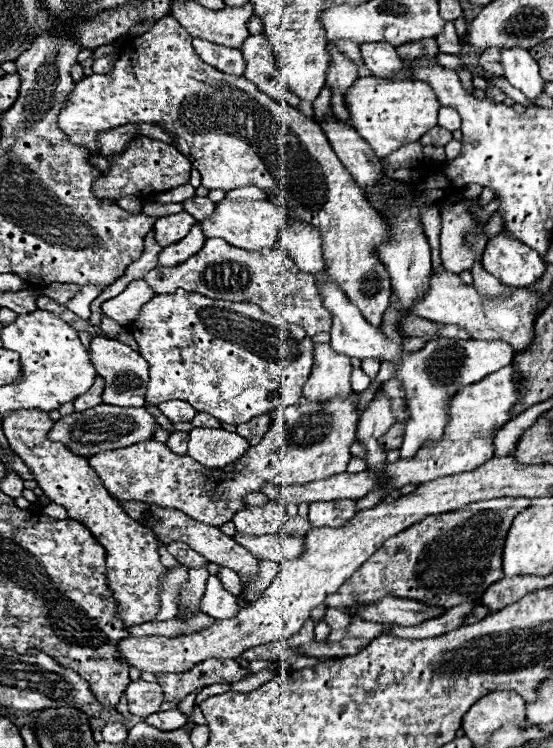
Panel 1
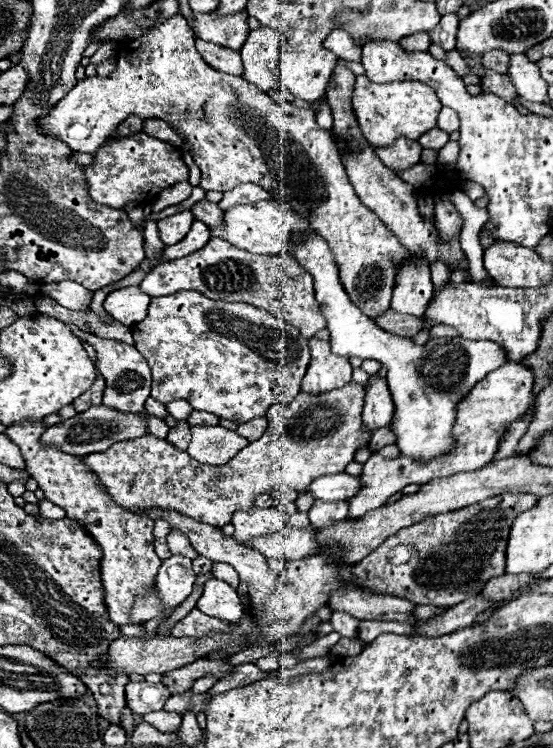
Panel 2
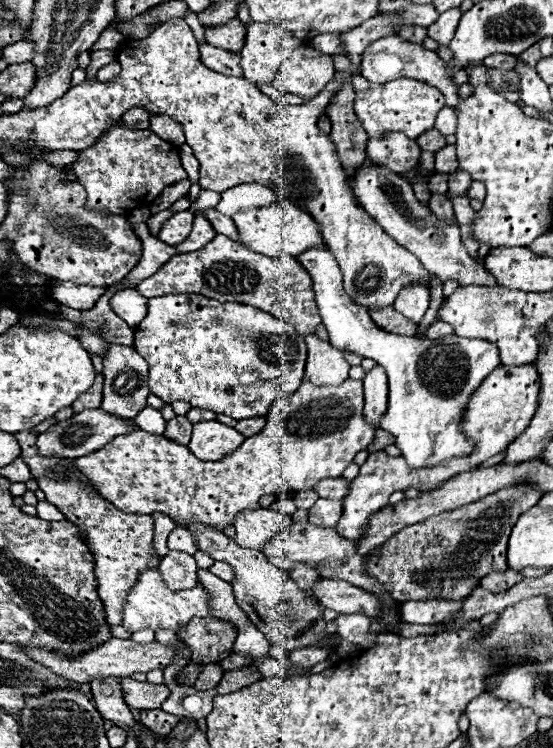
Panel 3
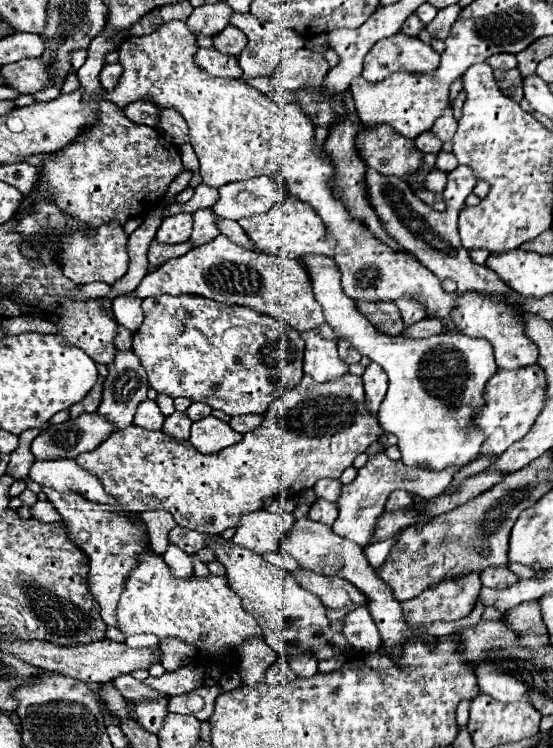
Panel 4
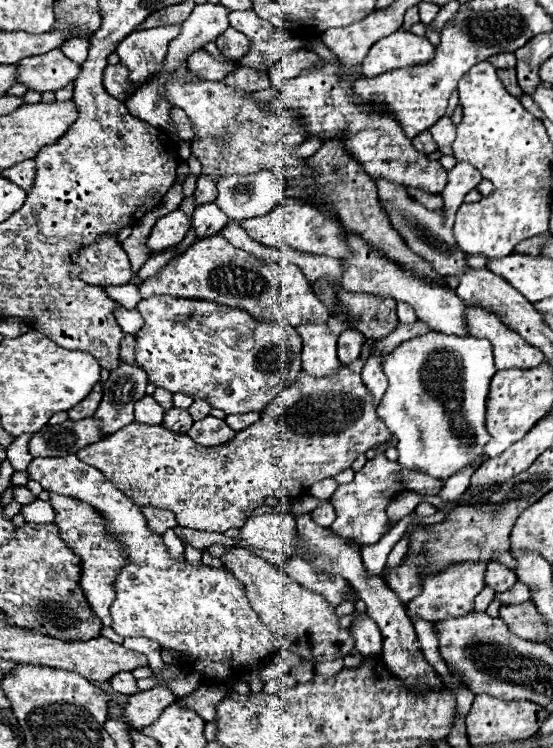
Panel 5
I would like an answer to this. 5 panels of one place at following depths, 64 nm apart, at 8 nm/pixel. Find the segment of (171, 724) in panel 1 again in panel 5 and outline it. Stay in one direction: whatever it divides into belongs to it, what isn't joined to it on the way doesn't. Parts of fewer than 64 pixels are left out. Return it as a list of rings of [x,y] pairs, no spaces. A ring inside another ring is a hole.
[[[152,688],[152,690],[138,692],[130,696],[124,708],[126,722],[138,730],[144,726],[152,726],[152,722],[156,722],[156,718],[160,718],[160,714],[170,704],[174,704],[174,700],[176,696],[166,688]]]

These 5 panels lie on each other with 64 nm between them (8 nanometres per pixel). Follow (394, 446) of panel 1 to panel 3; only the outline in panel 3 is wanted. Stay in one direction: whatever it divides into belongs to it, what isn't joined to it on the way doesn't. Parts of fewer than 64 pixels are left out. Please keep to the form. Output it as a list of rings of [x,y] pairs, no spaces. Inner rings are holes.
[[[378,428],[378,430],[376,430],[376,438],[374,438],[372,446],[368,446],[368,452],[384,450],[384,448],[386,448],[386,446],[390,446],[390,444],[394,444],[394,436],[392,436],[392,434],[388,434],[386,430]]]

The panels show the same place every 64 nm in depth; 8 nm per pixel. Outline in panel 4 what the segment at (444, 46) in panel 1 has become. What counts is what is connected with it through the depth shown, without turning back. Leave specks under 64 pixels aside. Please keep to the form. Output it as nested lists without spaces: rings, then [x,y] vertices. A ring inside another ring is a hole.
[[[456,4],[456,6],[448,6],[448,8],[444,8],[444,10],[440,10],[438,12],[438,16],[426,26],[426,30],[430,32],[430,36],[432,38],[438,38],[438,40],[444,40],[444,38],[448,38],[448,34],[450,34],[450,28],[452,28],[452,24],[456,22],[456,18],[458,18],[458,14],[460,14],[460,6]]]

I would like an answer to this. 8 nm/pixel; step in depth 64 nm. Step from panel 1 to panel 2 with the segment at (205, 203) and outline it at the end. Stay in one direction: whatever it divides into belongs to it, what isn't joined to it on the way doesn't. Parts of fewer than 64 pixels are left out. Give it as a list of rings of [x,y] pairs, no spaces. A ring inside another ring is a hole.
[[[204,200],[196,202],[196,204],[190,208],[190,212],[194,214],[196,220],[204,222],[206,226],[220,226],[220,224],[222,224],[222,216],[224,216],[224,212],[218,208],[218,204],[204,202]]]

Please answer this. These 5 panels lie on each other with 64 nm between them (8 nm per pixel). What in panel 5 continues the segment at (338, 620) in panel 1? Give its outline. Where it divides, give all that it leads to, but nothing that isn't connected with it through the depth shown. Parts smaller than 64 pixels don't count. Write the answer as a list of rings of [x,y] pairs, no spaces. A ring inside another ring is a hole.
[[[362,600],[356,602],[356,614],[358,614],[358,618],[348,626],[348,630],[356,642],[356,650],[366,658],[380,656],[382,634],[380,634],[376,622],[372,622],[372,618],[368,618],[366,604]]]

